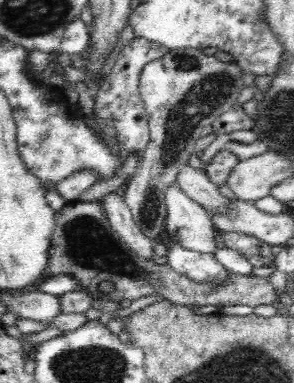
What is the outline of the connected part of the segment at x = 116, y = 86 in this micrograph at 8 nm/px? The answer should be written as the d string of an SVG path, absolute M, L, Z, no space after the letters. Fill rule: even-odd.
M135 37L132 42L121 50L109 76L103 78L101 89L94 96L94 112L97 113L101 120L105 120L109 126L115 128L117 138L123 142L129 152L143 152L150 141L147 113L145 113L141 95L137 90L141 68L147 62L151 62L155 58L161 58L161 56L165 56L169 52L169 49L159 44Z

